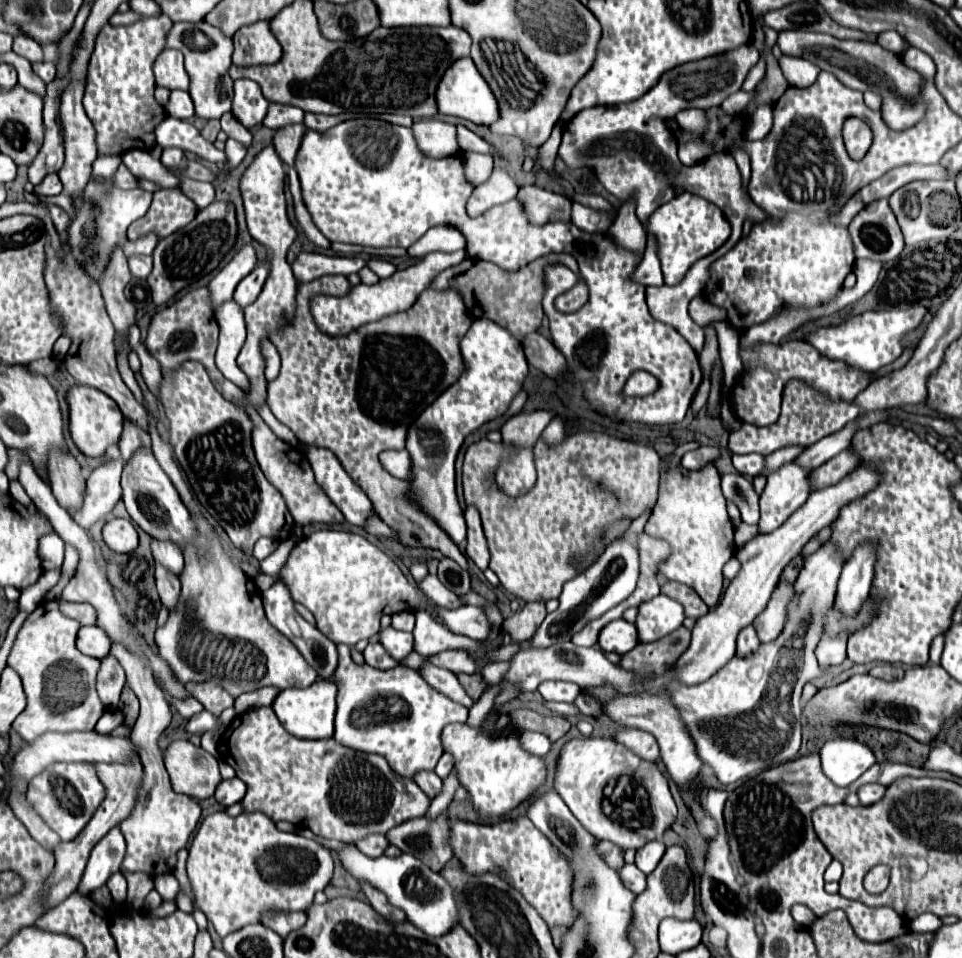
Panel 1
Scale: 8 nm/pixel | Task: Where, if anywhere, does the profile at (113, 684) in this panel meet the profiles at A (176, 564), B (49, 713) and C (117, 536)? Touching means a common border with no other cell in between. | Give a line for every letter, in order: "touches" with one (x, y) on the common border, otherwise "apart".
A: apart
B: touches (96, 688)
C: apart

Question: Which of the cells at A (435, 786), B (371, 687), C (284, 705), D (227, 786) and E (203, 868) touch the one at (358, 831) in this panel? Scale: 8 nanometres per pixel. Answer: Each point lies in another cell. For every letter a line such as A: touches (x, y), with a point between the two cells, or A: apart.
A: touches (421, 789)
B: touches (372, 753)
C: touches (292, 733)
D: touches (245, 787)
E: touches (271, 820)

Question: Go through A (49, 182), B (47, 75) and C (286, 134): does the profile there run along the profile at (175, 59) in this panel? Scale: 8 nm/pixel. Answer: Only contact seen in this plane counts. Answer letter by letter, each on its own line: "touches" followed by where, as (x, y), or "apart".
A: apart
B: apart
C: apart

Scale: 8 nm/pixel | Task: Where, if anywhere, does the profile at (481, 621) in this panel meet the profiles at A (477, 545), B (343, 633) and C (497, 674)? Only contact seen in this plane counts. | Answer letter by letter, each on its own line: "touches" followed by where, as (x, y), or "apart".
A: apart
B: touches (439, 616)
C: apart

